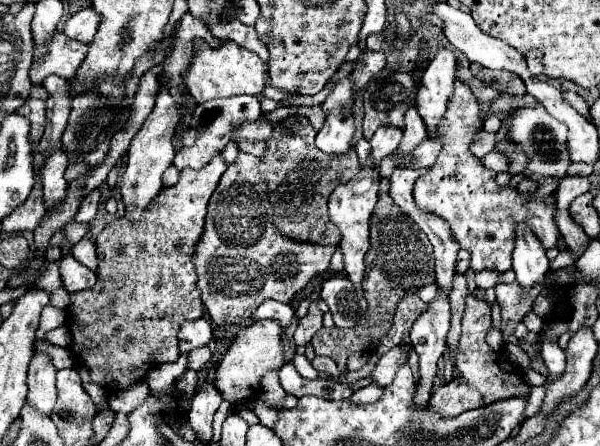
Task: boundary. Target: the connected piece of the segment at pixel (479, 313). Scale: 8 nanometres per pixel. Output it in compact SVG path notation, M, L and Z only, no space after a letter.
M468 294L466 310L462 316L462 336L458 342L458 358L456 358L458 376L454 380L450 380L448 384L440 386L438 390L434 390L434 394L428 402L428 410L432 410L434 414L438 414L442 418L454 418L466 410L482 408L496 400L504 400L504 398L510 398L516 394L530 392L530 386L524 382L520 368L510 364L504 352L494 352L486 344L484 338L486 338L486 332L490 330L490 324L492 324L490 304L476 298L474 294Z

